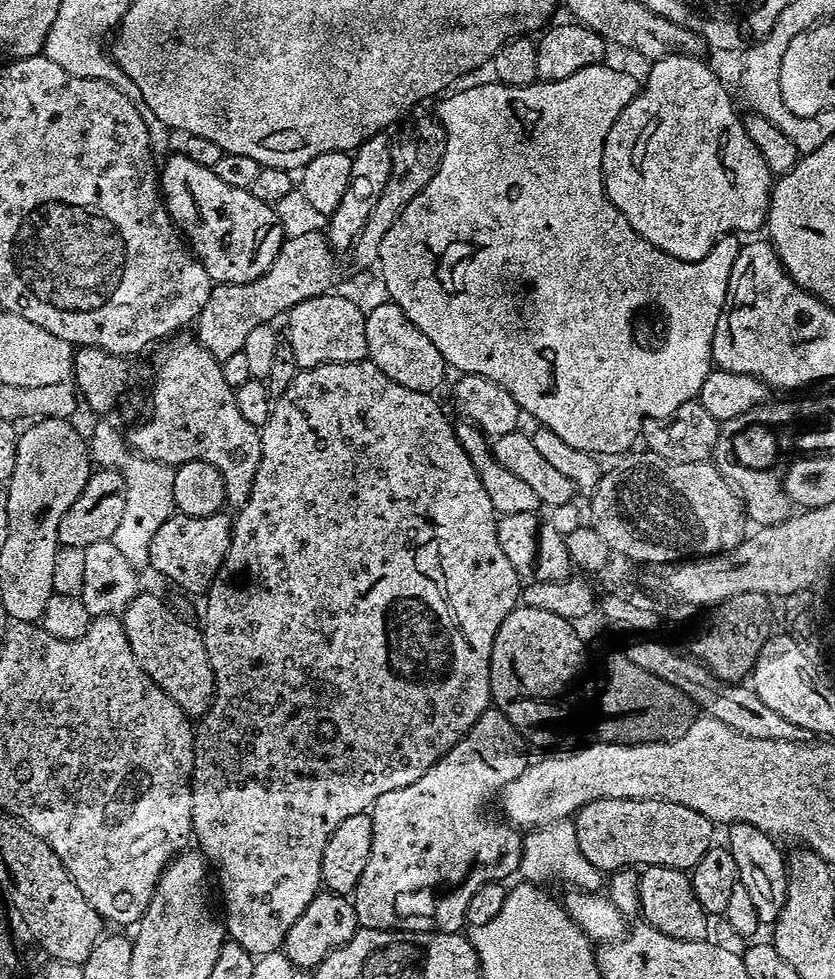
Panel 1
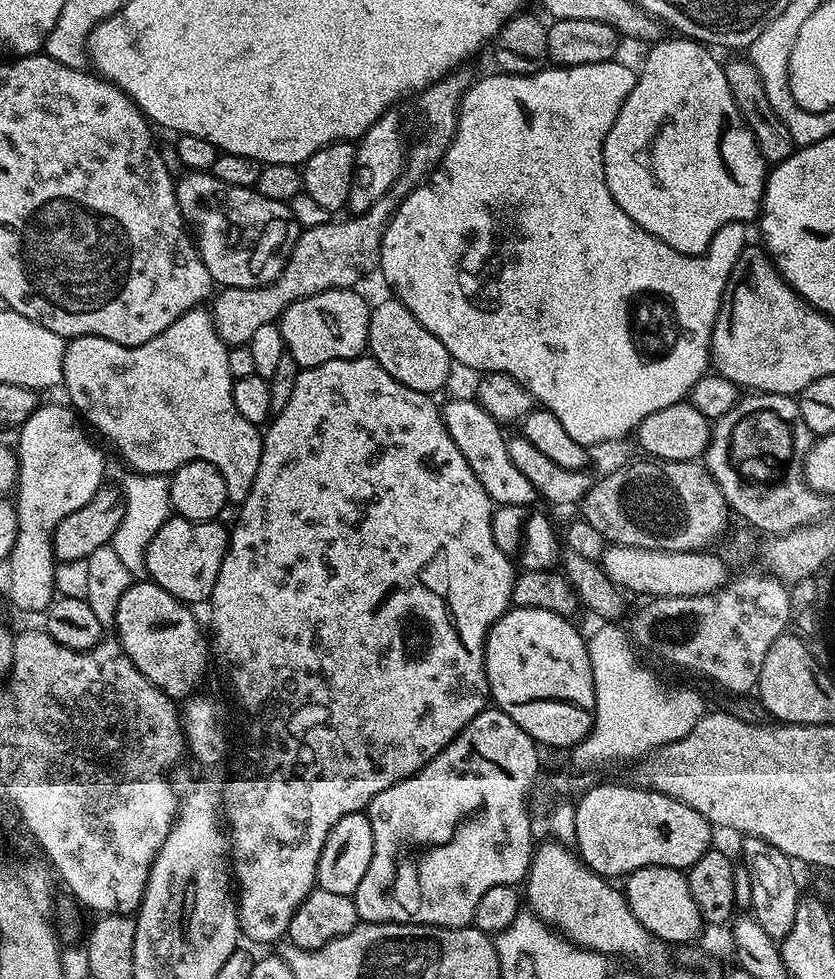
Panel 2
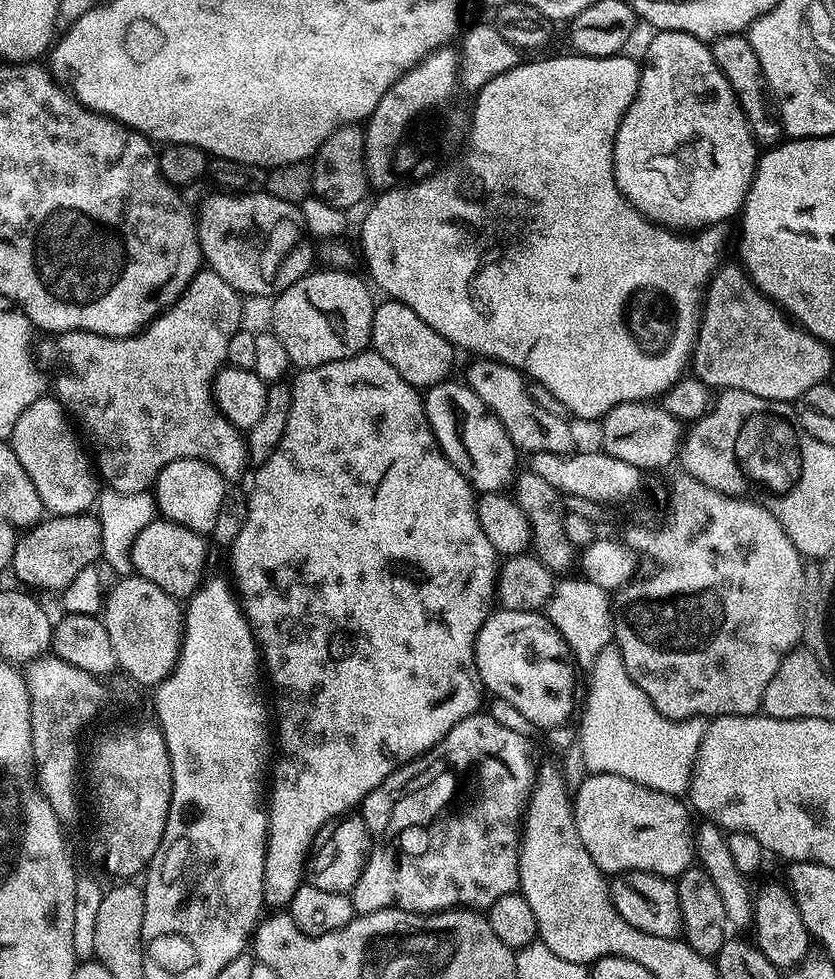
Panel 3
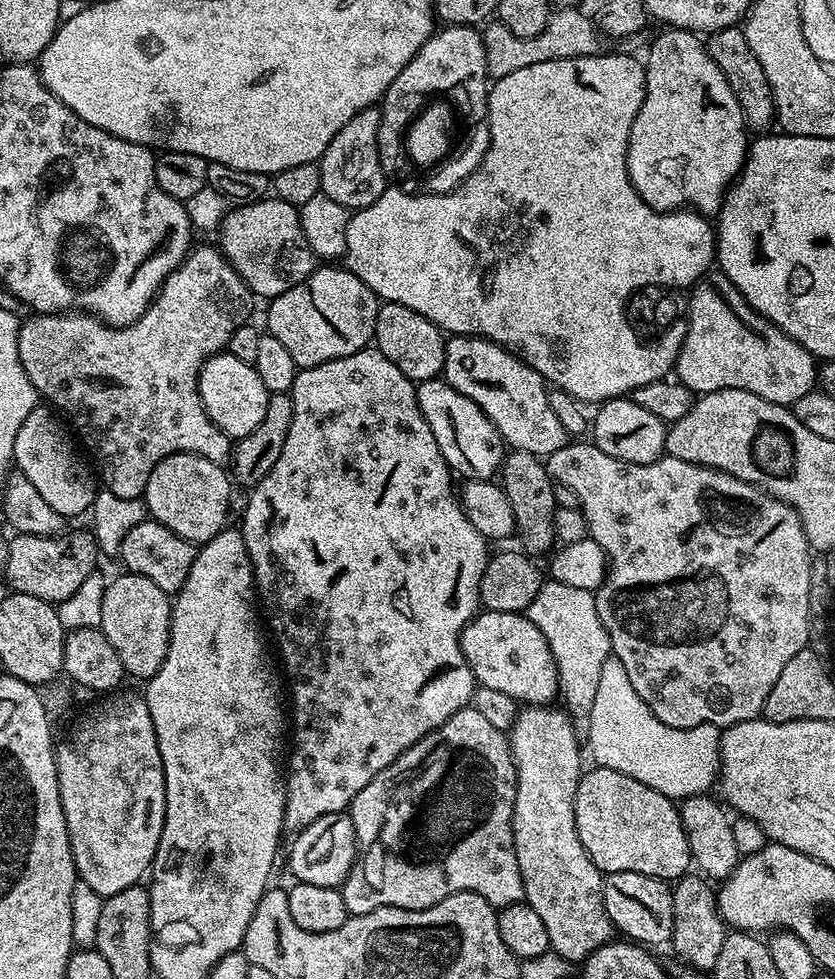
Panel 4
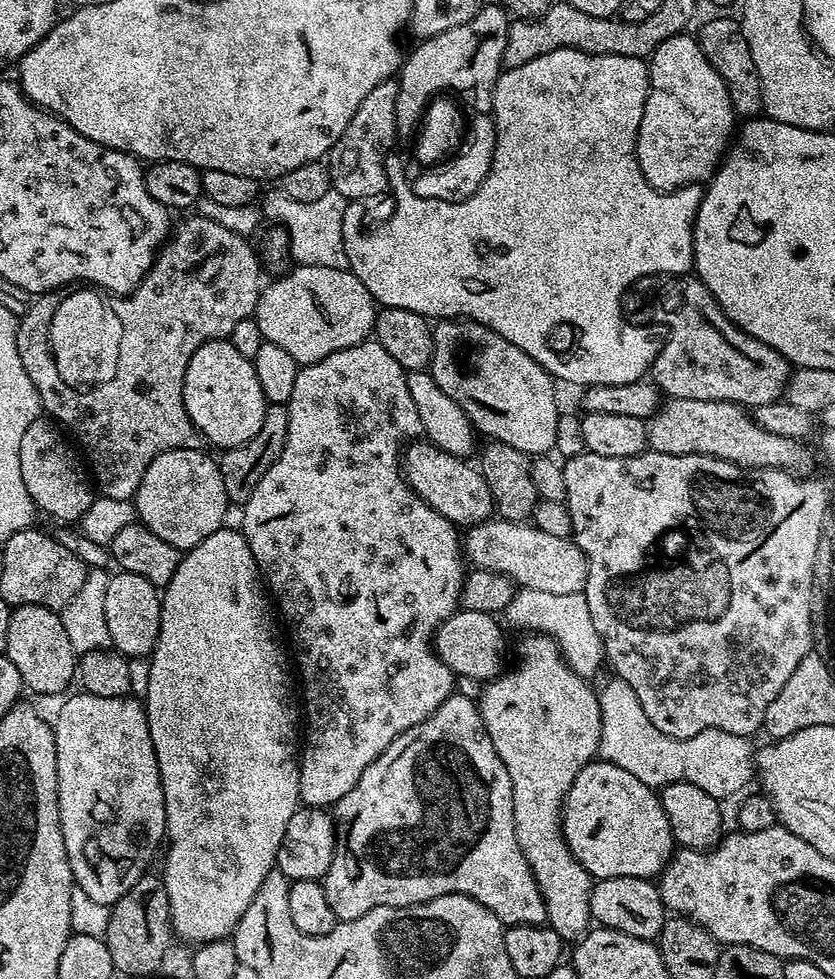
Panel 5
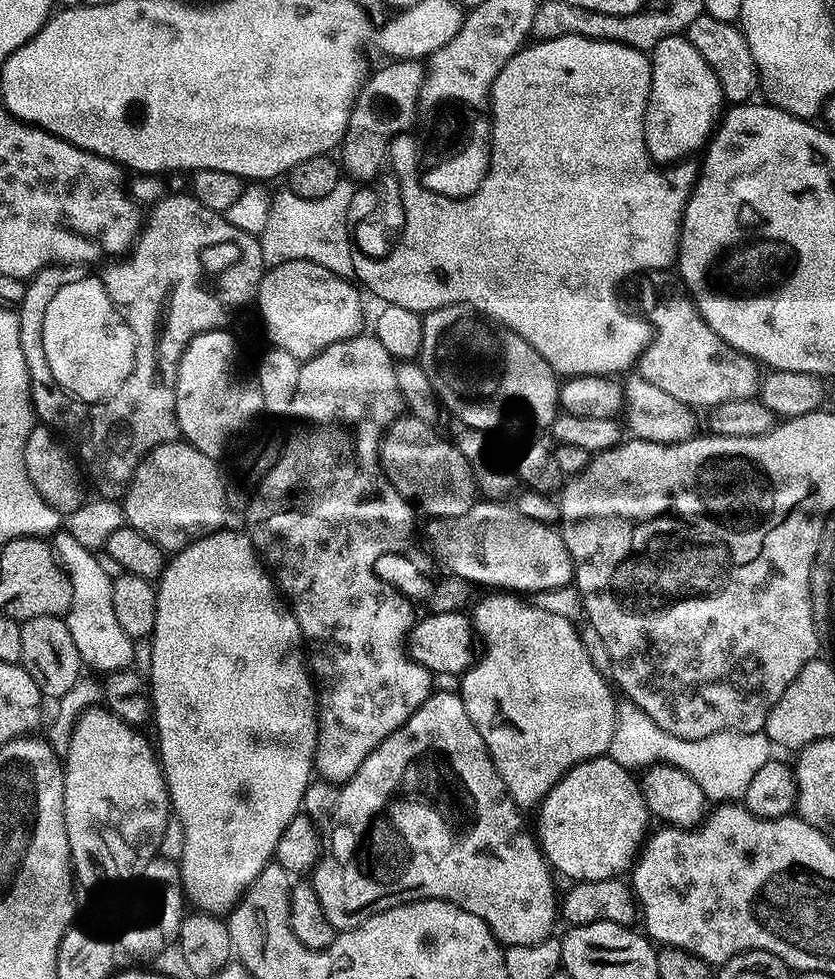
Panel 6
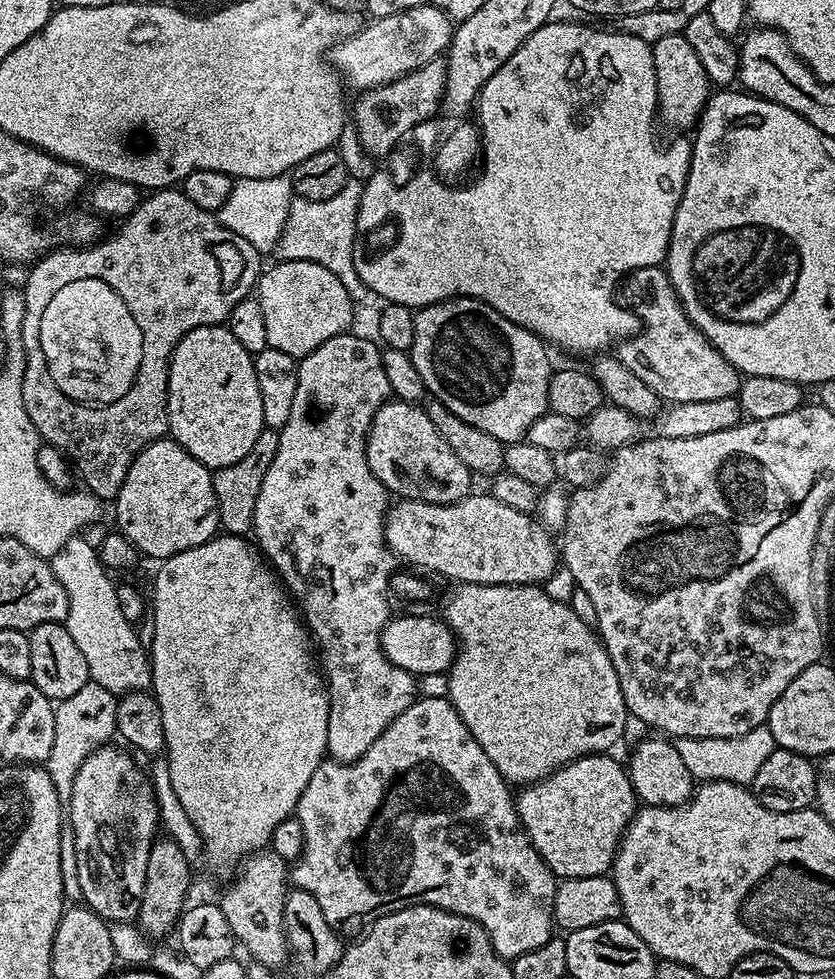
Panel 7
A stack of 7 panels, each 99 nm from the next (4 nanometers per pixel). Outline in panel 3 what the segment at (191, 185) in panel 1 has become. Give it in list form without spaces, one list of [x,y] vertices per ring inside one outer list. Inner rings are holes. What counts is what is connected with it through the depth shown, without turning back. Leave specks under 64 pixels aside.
[[[216,190],[213,193],[201,202],[200,212],[198,208],[195,213],[200,255],[203,263],[233,290],[245,297],[275,298],[313,271],[312,248],[308,244],[300,248],[300,260],[284,260],[306,236],[297,205],[282,202],[282,198],[269,196],[265,191],[233,194]]]

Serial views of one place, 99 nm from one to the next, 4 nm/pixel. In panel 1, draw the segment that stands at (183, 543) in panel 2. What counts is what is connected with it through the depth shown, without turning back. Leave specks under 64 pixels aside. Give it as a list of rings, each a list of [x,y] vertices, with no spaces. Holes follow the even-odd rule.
[[[174,514],[154,534],[148,547],[148,564],[160,576],[177,584],[184,592],[207,593],[214,582],[226,554],[230,550],[232,520],[224,514],[214,516],[182,516]]]

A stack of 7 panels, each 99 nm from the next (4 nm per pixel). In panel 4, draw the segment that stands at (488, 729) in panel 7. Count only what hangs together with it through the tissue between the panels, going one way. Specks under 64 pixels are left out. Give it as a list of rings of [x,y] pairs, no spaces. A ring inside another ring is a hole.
[[[528,706],[516,716],[512,732],[507,733],[508,749],[516,767],[516,797],[512,815],[512,833],[518,858],[518,870],[524,883],[524,900],[542,918],[548,935],[548,946],[556,955],[569,962],[583,962],[594,950],[614,939],[614,929],[602,902],[604,876],[594,866],[590,854],[582,846],[574,818],[574,801],[582,775],[580,752],[574,726],[567,712],[556,706]]]

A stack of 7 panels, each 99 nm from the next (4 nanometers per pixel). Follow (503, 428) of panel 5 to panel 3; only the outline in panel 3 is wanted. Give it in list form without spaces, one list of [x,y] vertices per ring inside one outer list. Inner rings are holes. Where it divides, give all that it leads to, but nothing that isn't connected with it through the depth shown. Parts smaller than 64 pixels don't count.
[[[480,358],[475,362],[477,364],[469,370],[466,383],[499,418],[517,450],[524,454],[549,452],[559,456],[569,455],[573,451],[572,428],[567,424],[567,419],[550,414],[550,410],[542,410],[542,406],[538,406],[538,402],[534,402],[534,398],[531,397],[525,377],[521,373],[498,360]]]

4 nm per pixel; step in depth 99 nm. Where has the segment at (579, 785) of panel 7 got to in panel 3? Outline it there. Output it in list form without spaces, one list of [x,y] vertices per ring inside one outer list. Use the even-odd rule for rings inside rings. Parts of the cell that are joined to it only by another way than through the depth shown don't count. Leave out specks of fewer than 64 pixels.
[[[597,772],[588,774],[582,782],[574,797],[574,815],[582,846],[605,874],[652,872],[675,878],[693,867],[693,813],[683,799],[630,782],[630,778],[618,774]]]

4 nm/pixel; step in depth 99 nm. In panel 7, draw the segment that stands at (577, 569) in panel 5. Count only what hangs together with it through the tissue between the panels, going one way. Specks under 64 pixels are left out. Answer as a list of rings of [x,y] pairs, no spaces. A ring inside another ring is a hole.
[[[469,494],[453,504],[431,504],[425,500],[401,499],[389,507],[384,518],[384,542],[389,553],[425,573],[437,572],[460,584],[535,584],[548,579],[558,567],[558,548],[552,545],[549,529],[529,513],[502,506],[490,494]]]

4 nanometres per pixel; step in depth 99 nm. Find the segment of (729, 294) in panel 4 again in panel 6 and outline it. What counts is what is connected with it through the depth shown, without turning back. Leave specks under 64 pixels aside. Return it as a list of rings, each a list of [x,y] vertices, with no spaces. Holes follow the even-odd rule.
[[[691,299],[671,303],[666,301],[654,314],[654,335],[648,343],[648,349],[638,361],[638,374],[646,378],[646,382],[654,382],[658,390],[666,390],[678,402],[691,404],[693,409],[711,410],[722,402],[753,399],[760,391],[762,368],[753,356],[746,355],[742,350],[730,346],[710,325],[700,317],[699,310]]]

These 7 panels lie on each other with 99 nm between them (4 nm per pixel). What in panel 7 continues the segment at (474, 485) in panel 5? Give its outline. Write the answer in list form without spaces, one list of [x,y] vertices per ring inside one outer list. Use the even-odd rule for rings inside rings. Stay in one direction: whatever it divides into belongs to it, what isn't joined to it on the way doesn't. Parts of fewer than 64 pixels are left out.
[[[389,399],[388,403],[380,407],[378,414],[374,414],[374,422],[364,442],[364,453],[370,470],[374,470],[374,478],[378,478],[378,482],[382,482],[382,486],[387,488],[393,497],[425,500],[431,504],[453,504],[473,491],[473,473],[468,471],[462,458],[458,458],[458,454],[454,454],[454,450],[446,446],[442,434],[434,430],[434,422],[430,422],[427,411],[420,404],[407,404],[404,400]]]

